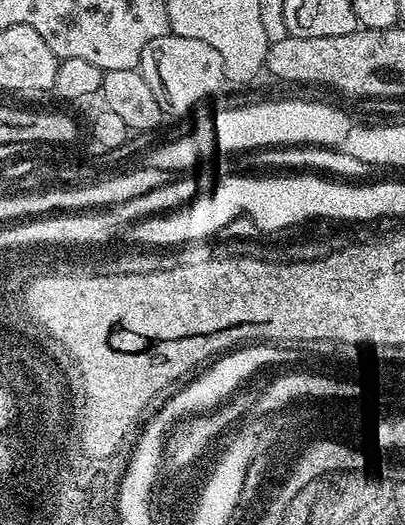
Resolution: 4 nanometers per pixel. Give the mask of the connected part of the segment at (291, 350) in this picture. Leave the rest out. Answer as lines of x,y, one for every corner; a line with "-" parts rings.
244,345
228,351
221,358
216,357
197,378
192,377
181,390
176,389
169,397
158,414
156,419
161,423
172,425
178,418
188,418
198,414
207,413
219,407
223,402
228,401
235,393
238,393
245,382
249,381
259,370
279,364
291,362
298,358
300,351
296,347
281,347
271,345

